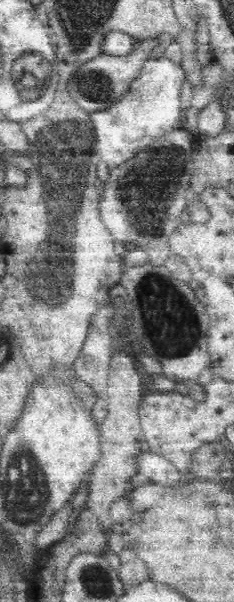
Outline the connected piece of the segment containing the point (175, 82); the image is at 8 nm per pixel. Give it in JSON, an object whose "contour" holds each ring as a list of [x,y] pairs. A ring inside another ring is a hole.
{"contour":[[[167,54],[157,58],[148,57],[137,68],[135,78],[129,82],[122,94],[103,110],[87,113],[97,136],[96,150],[108,166],[121,164],[131,158],[133,150],[144,150],[151,146],[161,134],[184,127],[181,120],[181,88],[185,82],[186,72],[182,63],[173,62]]]}

